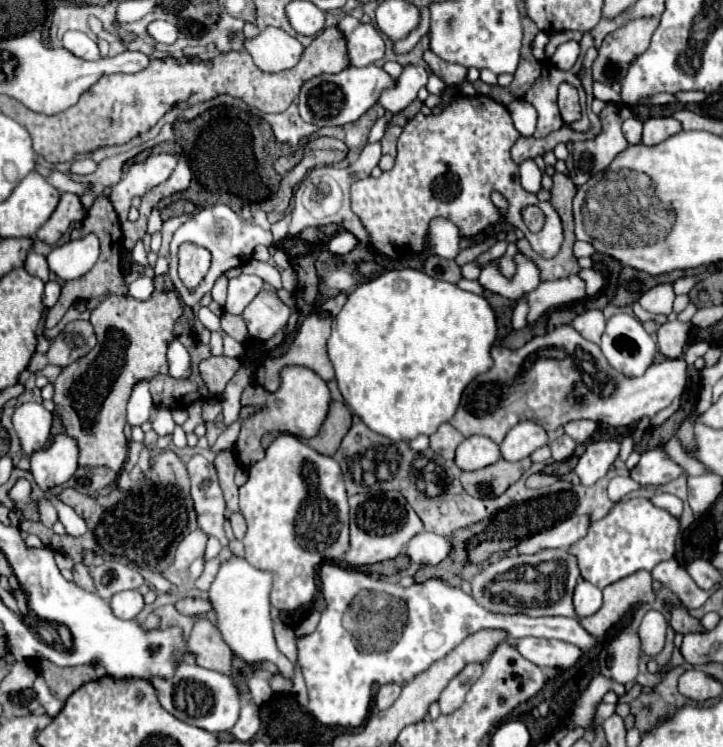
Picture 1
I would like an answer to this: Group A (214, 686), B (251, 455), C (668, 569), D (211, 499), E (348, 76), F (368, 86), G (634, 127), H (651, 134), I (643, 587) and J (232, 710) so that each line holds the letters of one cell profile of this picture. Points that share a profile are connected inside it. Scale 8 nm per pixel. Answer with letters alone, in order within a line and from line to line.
A J
B
C
D
E F
G
H
I

